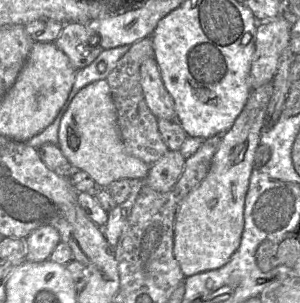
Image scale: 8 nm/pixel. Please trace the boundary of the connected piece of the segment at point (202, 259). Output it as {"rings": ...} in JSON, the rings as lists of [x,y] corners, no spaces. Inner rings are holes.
{"rings":[[[271,82],[252,89],[246,105],[233,126],[221,136],[221,142],[212,158],[206,177],[197,187],[188,193],[177,209],[174,223],[174,256],[184,277],[219,269],[229,262],[241,243],[245,225],[245,198],[254,168],[256,150],[260,145],[260,136],[266,127],[267,108],[272,92],[273,87]]]}

